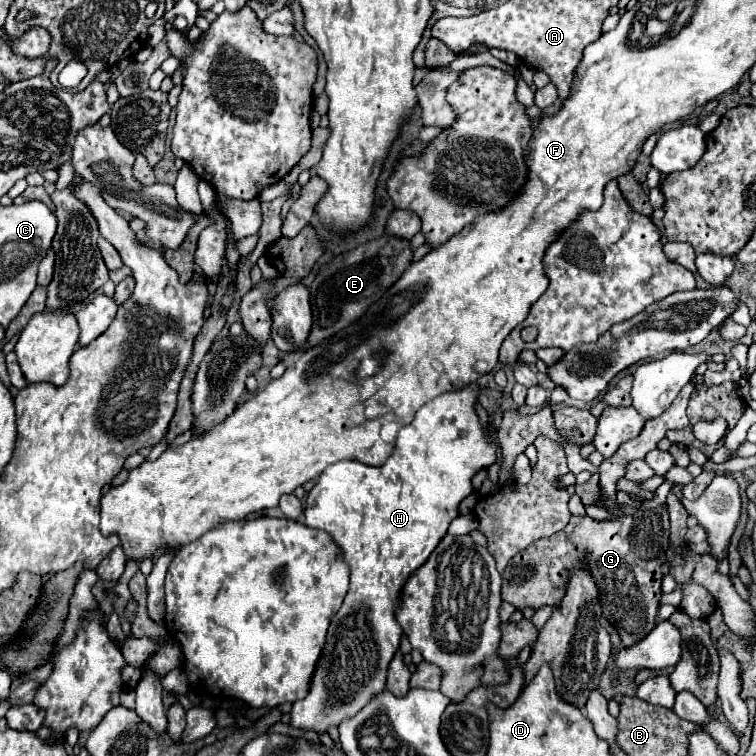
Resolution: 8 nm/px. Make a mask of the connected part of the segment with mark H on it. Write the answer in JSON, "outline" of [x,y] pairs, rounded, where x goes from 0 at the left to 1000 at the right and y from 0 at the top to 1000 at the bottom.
{"outline":[[[627,508],[577,525],[550,545],[542,561],[528,567],[522,597],[508,616],[488,616],[471,608],[446,611],[426,624],[421,640],[407,653],[402,672],[405,696],[431,701],[447,714],[444,720],[452,725],[455,741],[463,749],[463,780],[452,804],[437,823],[410,915],[402,926],[389,929],[386,934],[386,960],[434,966],[437,960],[447,960],[455,950],[468,947],[495,918],[511,913],[511,886],[532,844],[532,831],[521,817],[529,780],[537,765],[566,741],[571,728],[587,712],[598,685],[606,683],[608,664],[624,651],[624,630],[635,619],[640,622],[659,611],[659,587],[648,563],[638,563],[627,540],[630,532],[632,519]]]}

